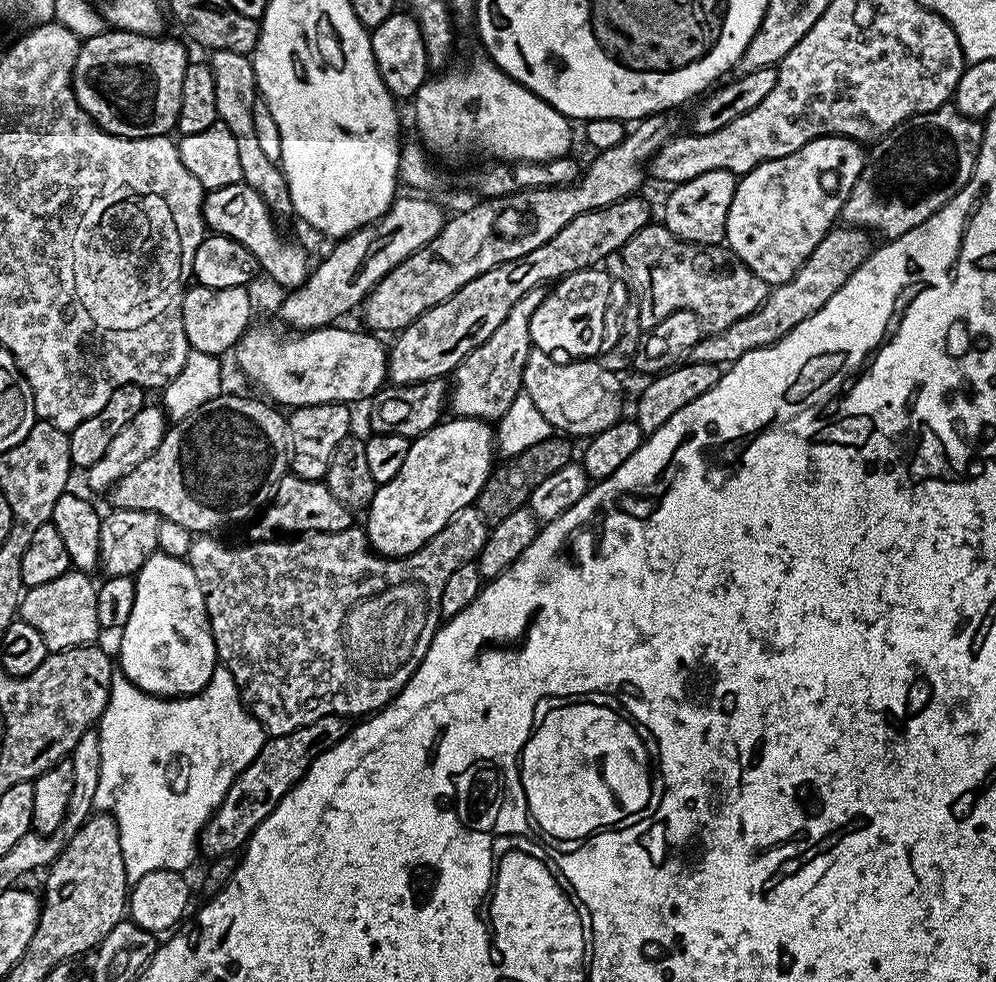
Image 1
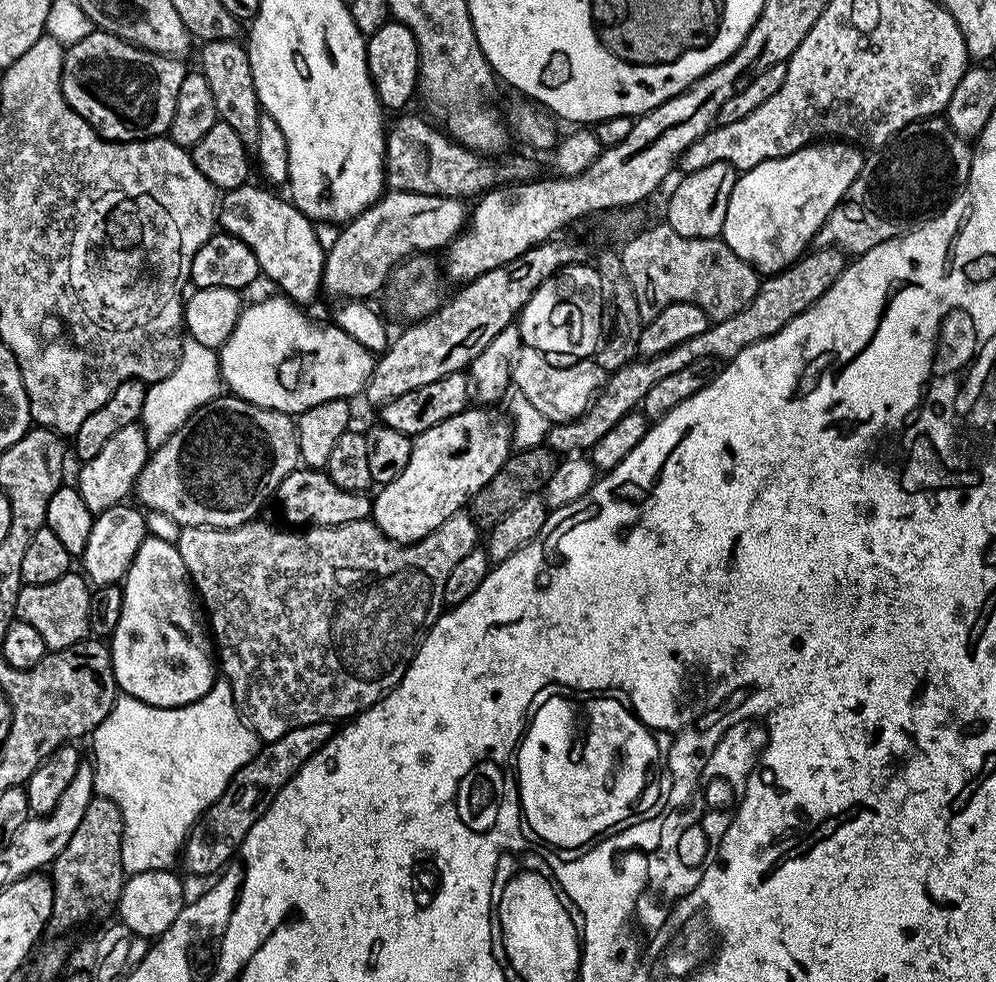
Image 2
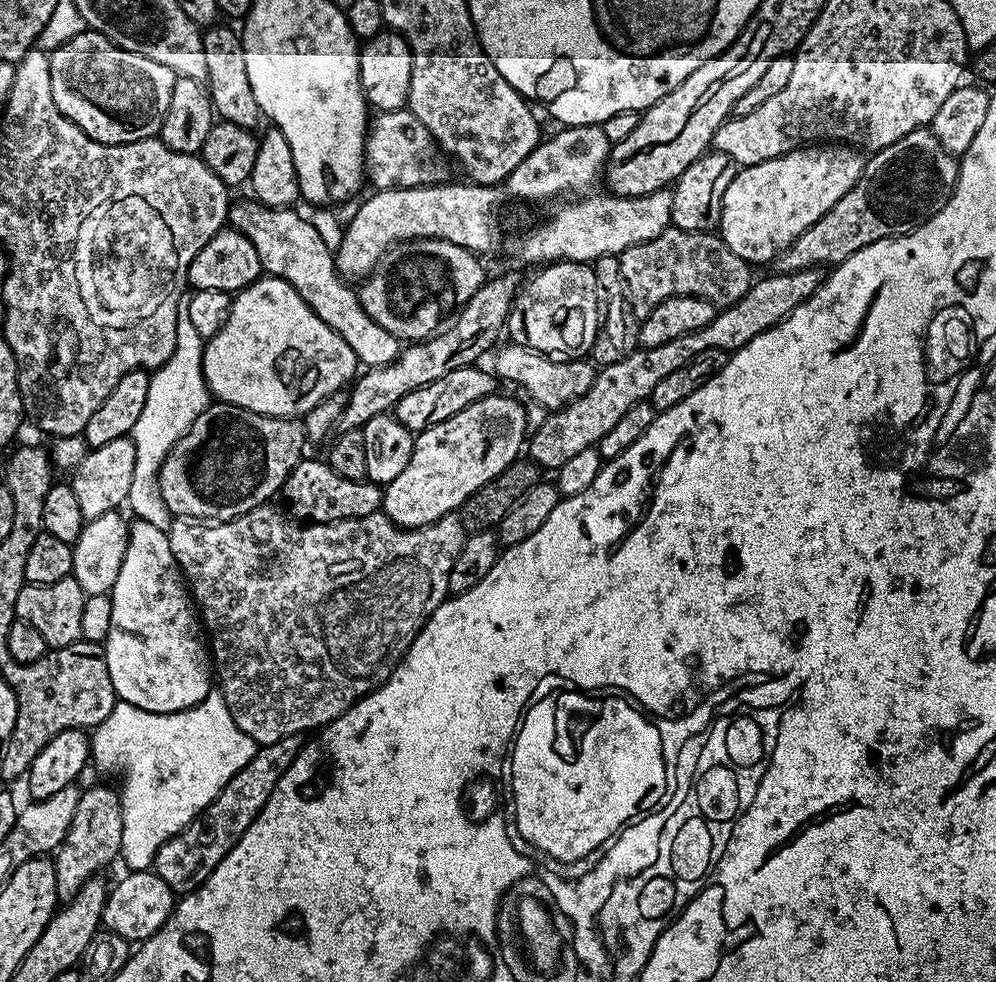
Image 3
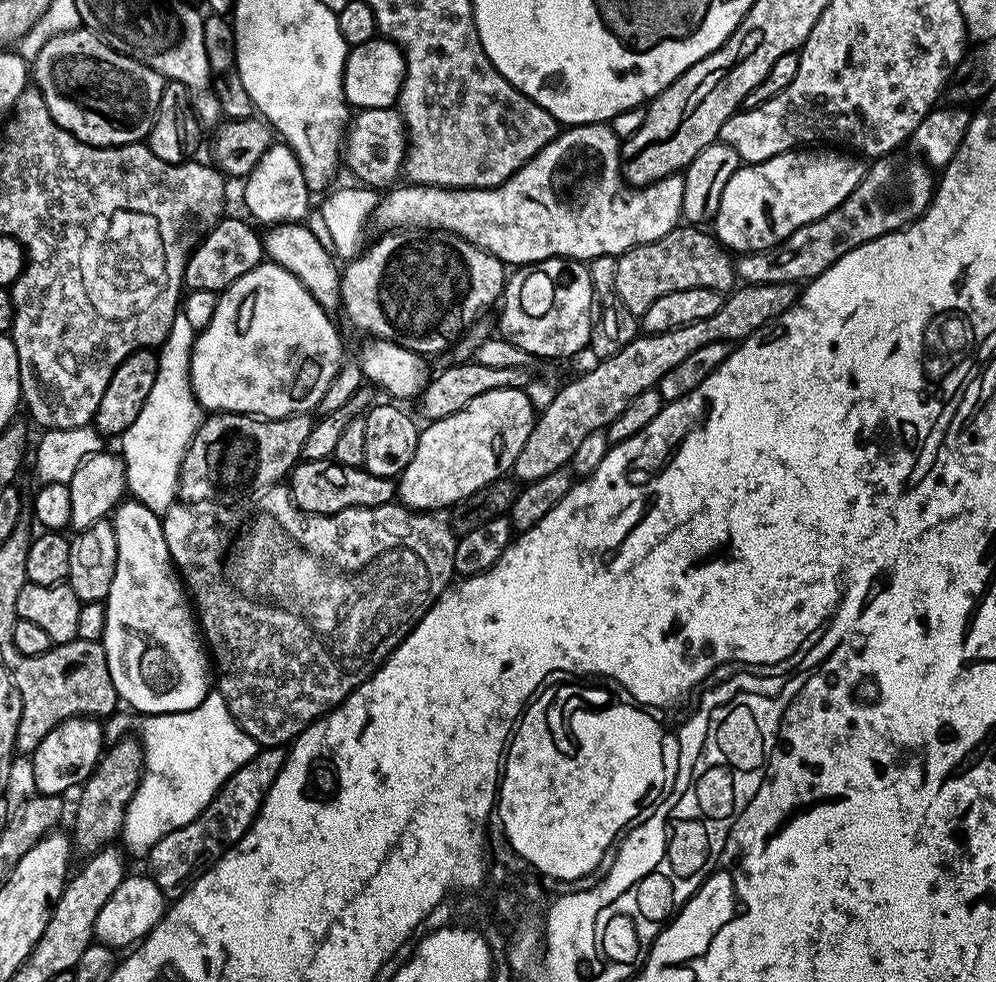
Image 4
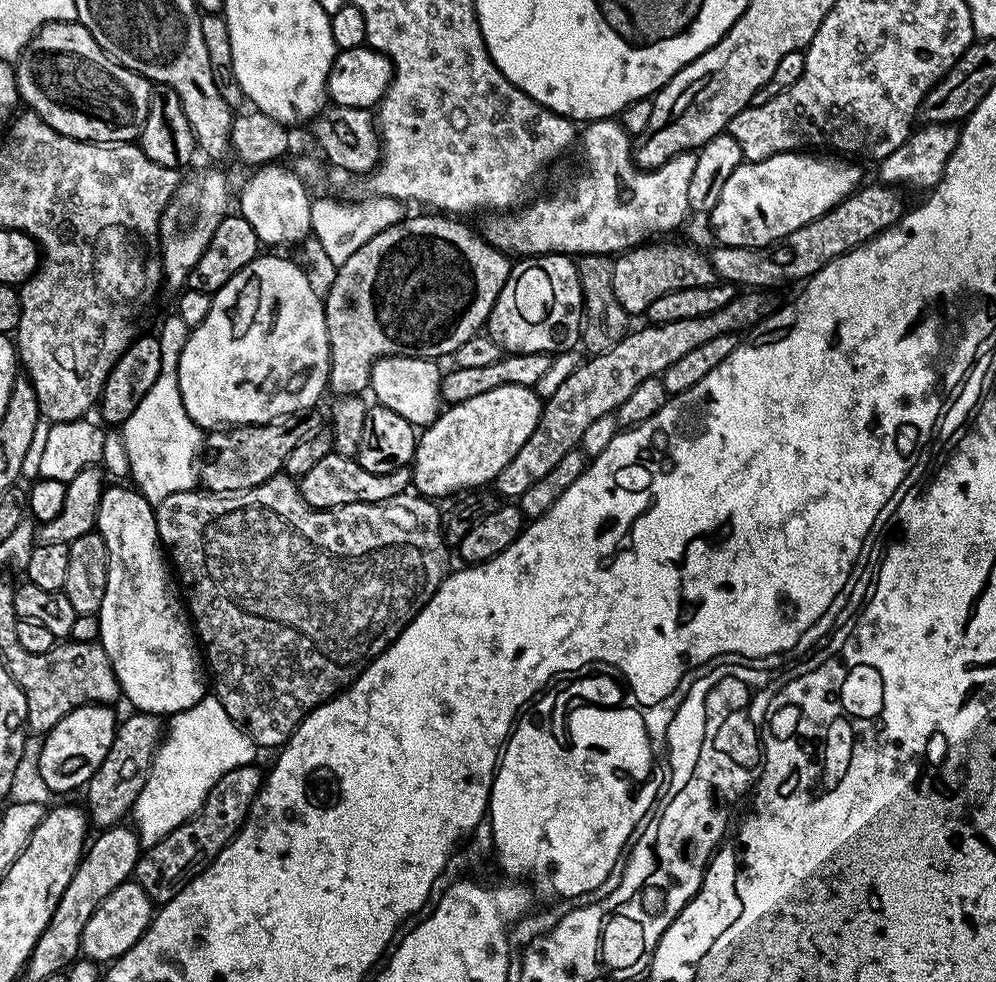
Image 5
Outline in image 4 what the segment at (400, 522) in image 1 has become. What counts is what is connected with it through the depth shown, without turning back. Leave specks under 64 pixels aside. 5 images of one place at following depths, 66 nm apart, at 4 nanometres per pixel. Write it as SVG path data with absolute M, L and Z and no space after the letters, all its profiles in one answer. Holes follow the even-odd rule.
M499 388L478 394L470 406L462 406L450 418L425 423L414 458L398 477L399 503L413 512L448 510L474 490L482 490L482 486L501 479L502 474L511 473L537 415L525 389Z

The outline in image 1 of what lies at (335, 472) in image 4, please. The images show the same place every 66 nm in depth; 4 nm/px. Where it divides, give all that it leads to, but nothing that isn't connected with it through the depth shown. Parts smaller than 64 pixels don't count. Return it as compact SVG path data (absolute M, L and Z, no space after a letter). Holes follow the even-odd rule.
M286 474L276 484L270 503L259 513L256 525L252 528L251 539L275 540L281 534L307 534L310 532L341 532L353 527L353 509L342 506L334 494L330 494L323 480L307 480L301 476Z

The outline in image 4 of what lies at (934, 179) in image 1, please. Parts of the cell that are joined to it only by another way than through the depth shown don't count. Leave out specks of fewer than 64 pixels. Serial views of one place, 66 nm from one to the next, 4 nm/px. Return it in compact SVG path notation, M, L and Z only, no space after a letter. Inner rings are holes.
M889 154L873 159L867 165L864 177L858 182L856 189L841 202L839 208L830 210L822 218L794 230L781 242L772 248L761 252L745 252L737 255L734 260L736 275L746 284L794 284L803 285L813 280L818 274L822 274L842 254L870 242L874 238L882 238L891 232L897 232L899 228L907 228L932 204L934 195L933 169L925 164L923 159L903 160L900 154Z

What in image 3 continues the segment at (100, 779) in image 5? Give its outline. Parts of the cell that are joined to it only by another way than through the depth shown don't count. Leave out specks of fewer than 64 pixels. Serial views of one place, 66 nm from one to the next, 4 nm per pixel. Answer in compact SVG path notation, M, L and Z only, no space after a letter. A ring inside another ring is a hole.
M96 784L88 789L85 787L80 793L74 822L70 822L66 838L54 853L57 897L64 902L71 900L90 877L103 873L103 868L120 856L121 846L122 802L119 791L115 787L107 788L104 784Z

